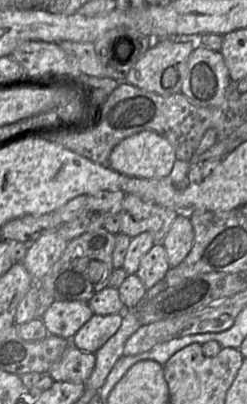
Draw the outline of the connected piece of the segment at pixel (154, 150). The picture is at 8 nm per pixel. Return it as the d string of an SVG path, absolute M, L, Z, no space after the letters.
M145 130L116 145L107 165L130 177L156 179L169 177L176 160L175 150L168 140Z

